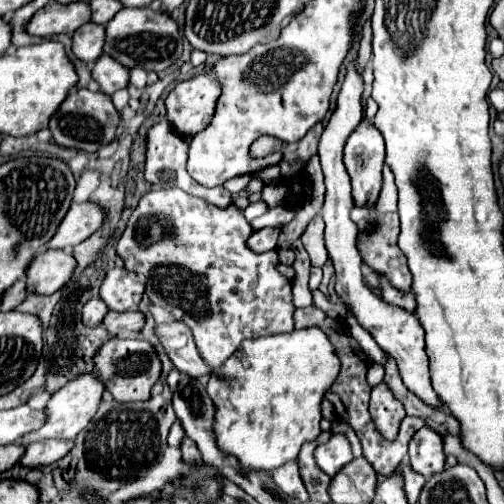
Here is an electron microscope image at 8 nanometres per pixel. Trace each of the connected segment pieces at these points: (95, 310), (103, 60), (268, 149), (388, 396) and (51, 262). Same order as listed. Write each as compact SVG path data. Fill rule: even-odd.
M91 298L83 308L83 324L93 328L93 326L101 324L101 320L107 312L109 312L109 308L103 304L101 298Z
M101 54L95 60L91 76L99 84L99 90L107 96L115 94L117 90L121 90L129 84L129 70L123 68L119 62L111 60L111 56L107 56L107 54Z
M265 134L265 136L259 136L253 144L251 144L251 156L253 158L265 158L265 156L269 156L269 154L273 154L273 152L283 152L283 146L285 146L287 142L283 142L283 140L279 140L279 138L275 138L275 136L269 136L269 134Z
M381 382L372 388L369 412L377 430L387 440L395 440L399 432L399 424L405 418L403 404L395 398L391 388Z
M43 250L27 268L29 294L53 294L63 288L75 268L75 258L65 250Z

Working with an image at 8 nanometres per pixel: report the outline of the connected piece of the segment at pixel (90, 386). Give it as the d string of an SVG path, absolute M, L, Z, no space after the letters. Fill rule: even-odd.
M95 372L91 374L83 374L83 376L77 376L75 380L67 382L61 390L57 390L51 400L47 402L45 406L45 424L35 430L35 432L29 432L27 436L21 436L21 440L17 440L19 446L29 446L31 442L37 442L37 440L45 440L45 438L57 438L57 440L73 440L89 422L91 418L95 416L99 404L101 404L101 398L103 398L103 392L105 392L105 386L101 384L101 380L95 376Z

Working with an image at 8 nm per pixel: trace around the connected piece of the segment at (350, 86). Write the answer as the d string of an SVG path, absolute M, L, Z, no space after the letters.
M353 60L347 66L347 74L343 78L343 84L341 84L341 90L337 96L337 108L331 114L331 120L327 122L327 126L319 138L319 156L321 156L325 186L327 186L325 204L323 204L321 214L325 218L325 246L327 246L329 258L333 260L333 266L335 266L335 288L337 288L337 294L343 298L343 302L349 304L351 310L355 312L355 318L359 320L359 324L367 332L371 332L375 342L387 354L391 354L397 360L403 384L415 396L419 396L427 406L431 406L435 410L437 408L445 410L443 402L439 400L439 396L435 394L435 390L431 386L429 358L425 352L425 332L423 332L419 320L401 308L395 308L395 306L389 306L387 302L383 302L369 286L365 286L363 276L361 276L361 254L357 250L359 228L349 216L351 208L355 206L355 200L351 196L351 182L349 182L349 174L343 164L343 146L345 146L349 134L355 130L355 126L363 120L361 94L363 94L363 78L355 70L355 60Z

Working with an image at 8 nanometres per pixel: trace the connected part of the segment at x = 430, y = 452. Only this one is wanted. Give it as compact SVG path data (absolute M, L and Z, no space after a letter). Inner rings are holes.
M427 426L419 428L419 432L415 432L415 436L409 442L409 462L411 462L411 468L423 474L425 478L431 478L437 472L443 472L445 468L443 438Z

